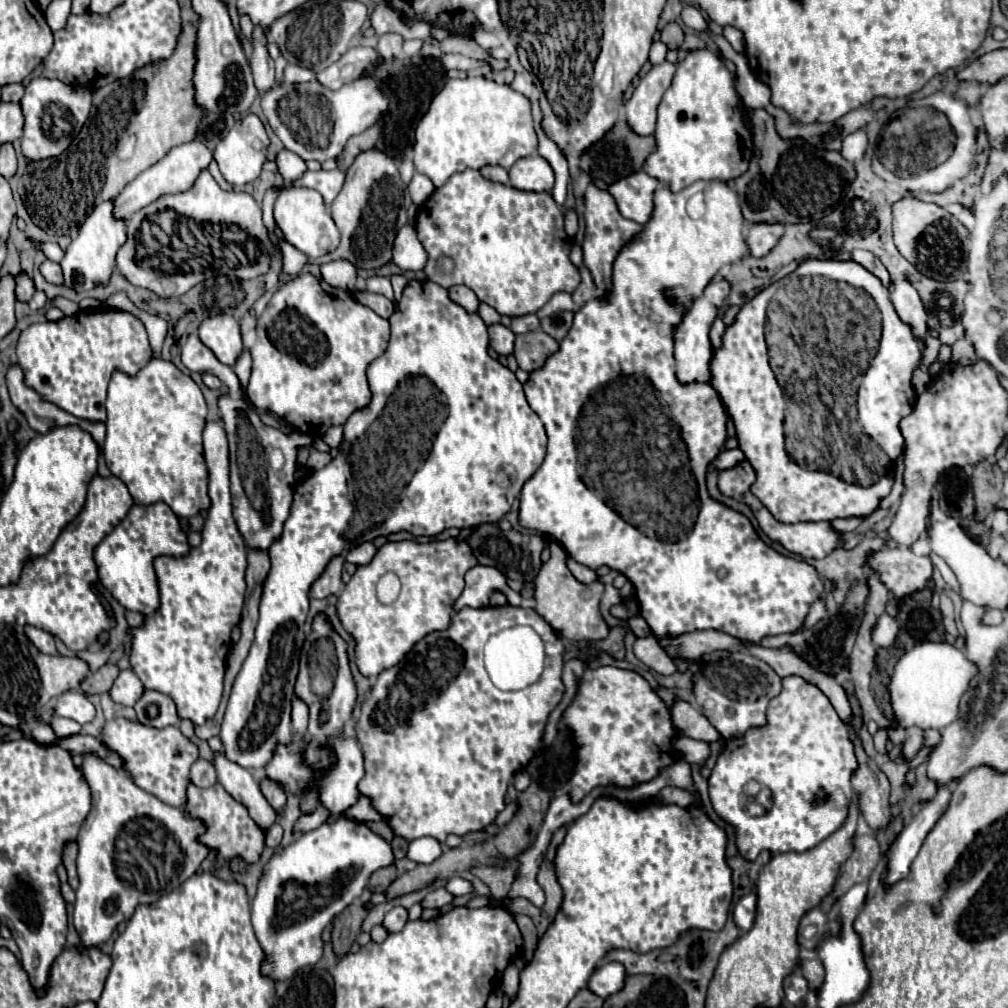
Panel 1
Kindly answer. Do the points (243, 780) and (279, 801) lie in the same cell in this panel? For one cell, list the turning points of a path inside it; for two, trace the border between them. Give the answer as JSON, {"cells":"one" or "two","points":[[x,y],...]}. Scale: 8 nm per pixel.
{"cells":"two","points":[[259,777],[258,782],[261,793],[263,793],[265,799],[267,799],[269,805],[271,805],[278,816]]}

